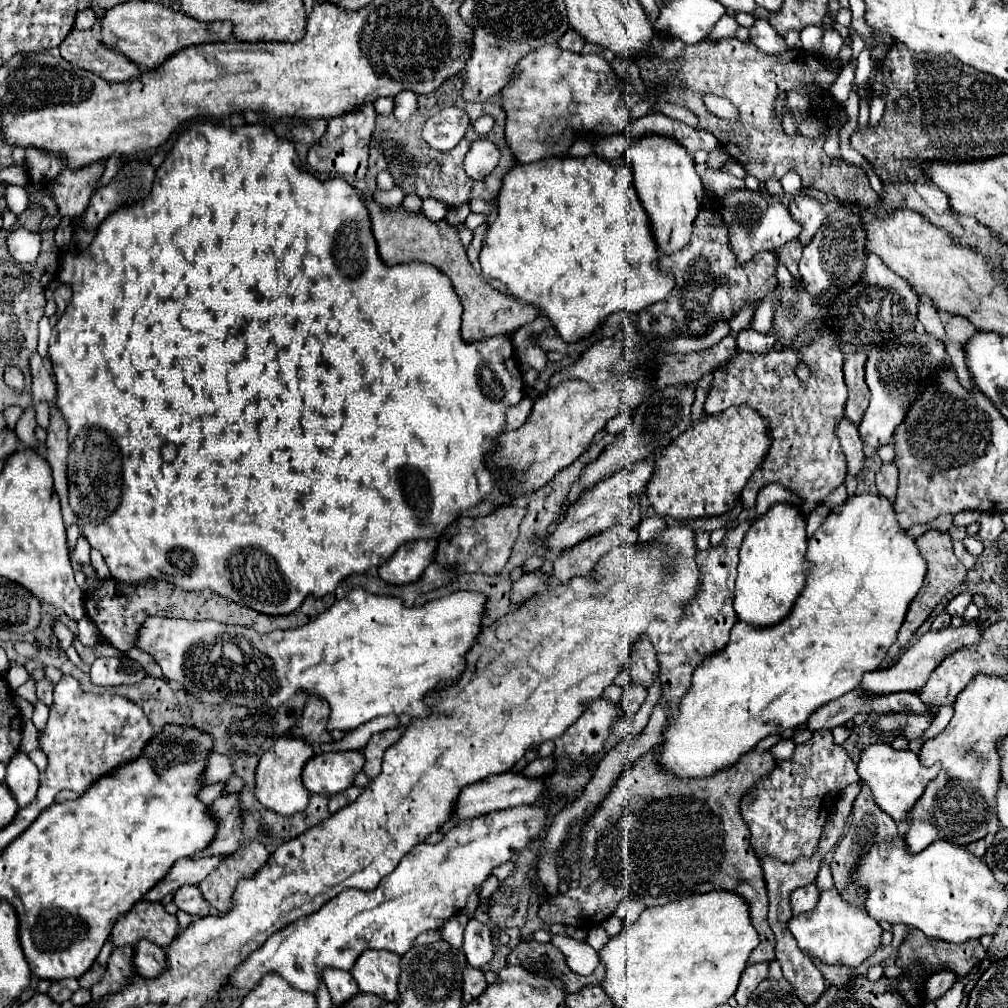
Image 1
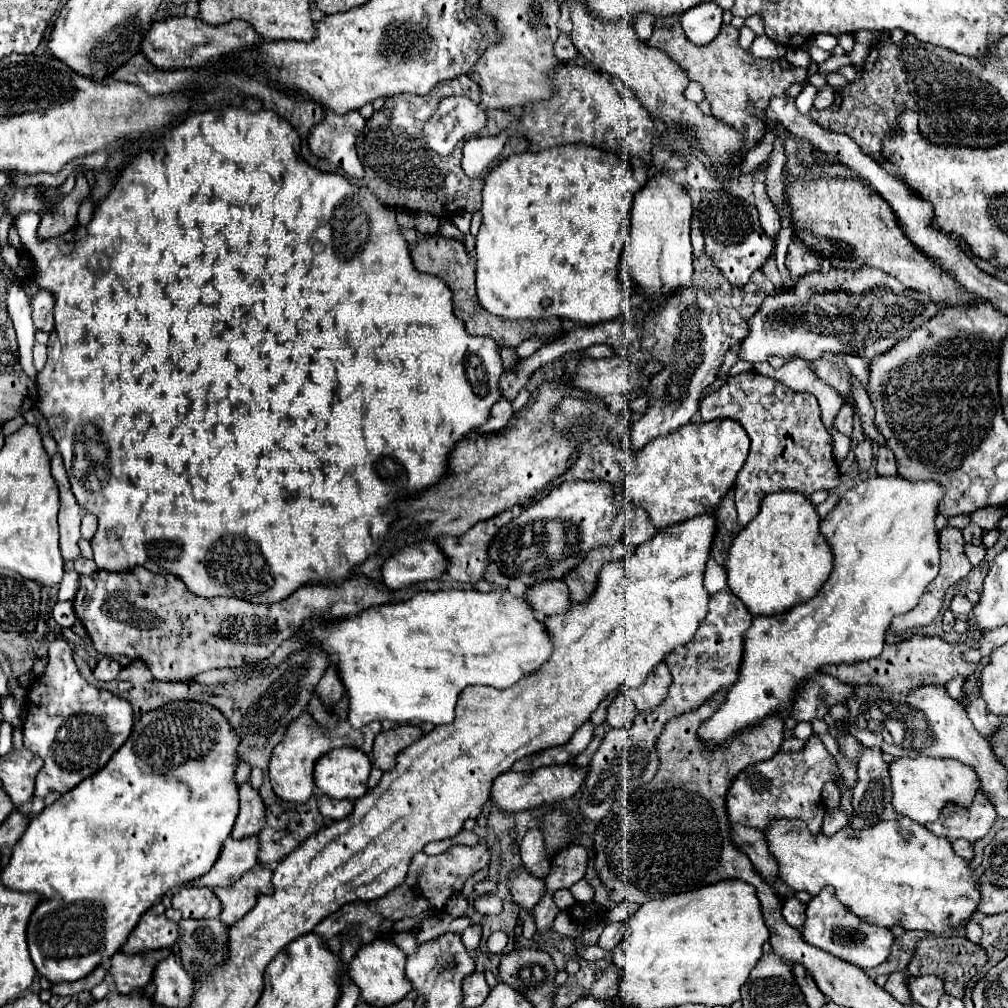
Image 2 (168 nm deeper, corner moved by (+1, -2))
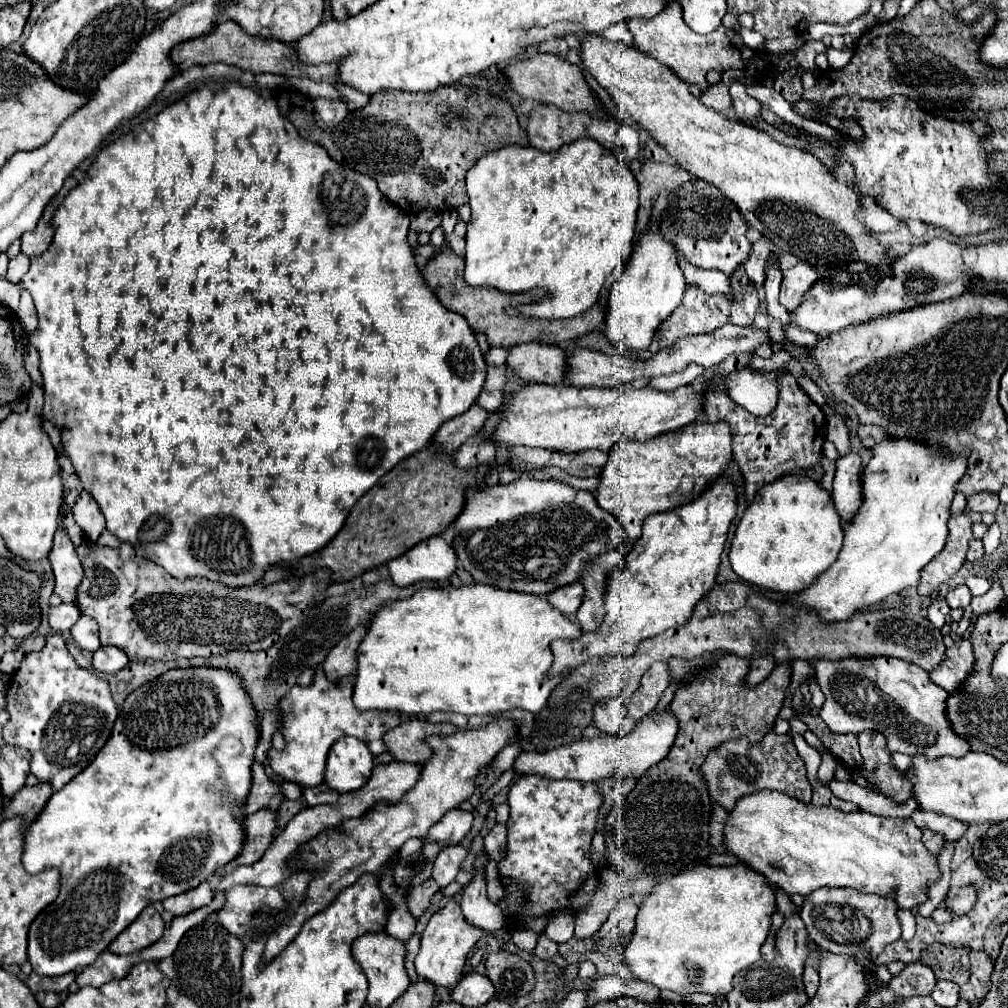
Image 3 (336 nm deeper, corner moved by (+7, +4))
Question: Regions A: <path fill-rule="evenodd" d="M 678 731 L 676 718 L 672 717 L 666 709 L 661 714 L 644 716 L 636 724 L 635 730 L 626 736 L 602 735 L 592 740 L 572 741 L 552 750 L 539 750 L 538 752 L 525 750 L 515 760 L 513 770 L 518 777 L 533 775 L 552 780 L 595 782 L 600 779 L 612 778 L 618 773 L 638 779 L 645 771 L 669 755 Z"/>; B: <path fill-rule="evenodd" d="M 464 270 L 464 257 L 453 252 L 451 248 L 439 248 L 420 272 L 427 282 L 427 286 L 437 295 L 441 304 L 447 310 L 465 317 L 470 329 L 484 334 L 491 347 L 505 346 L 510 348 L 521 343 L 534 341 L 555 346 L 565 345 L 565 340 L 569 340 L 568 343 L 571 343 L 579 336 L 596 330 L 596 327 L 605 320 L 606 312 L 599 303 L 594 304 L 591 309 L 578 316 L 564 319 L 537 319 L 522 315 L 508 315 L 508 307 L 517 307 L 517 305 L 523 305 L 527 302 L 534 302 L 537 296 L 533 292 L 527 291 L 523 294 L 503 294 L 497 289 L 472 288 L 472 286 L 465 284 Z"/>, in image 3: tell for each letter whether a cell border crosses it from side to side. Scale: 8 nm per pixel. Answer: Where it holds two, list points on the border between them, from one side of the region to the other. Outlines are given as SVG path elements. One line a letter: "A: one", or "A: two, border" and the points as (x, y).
A: one
B: one

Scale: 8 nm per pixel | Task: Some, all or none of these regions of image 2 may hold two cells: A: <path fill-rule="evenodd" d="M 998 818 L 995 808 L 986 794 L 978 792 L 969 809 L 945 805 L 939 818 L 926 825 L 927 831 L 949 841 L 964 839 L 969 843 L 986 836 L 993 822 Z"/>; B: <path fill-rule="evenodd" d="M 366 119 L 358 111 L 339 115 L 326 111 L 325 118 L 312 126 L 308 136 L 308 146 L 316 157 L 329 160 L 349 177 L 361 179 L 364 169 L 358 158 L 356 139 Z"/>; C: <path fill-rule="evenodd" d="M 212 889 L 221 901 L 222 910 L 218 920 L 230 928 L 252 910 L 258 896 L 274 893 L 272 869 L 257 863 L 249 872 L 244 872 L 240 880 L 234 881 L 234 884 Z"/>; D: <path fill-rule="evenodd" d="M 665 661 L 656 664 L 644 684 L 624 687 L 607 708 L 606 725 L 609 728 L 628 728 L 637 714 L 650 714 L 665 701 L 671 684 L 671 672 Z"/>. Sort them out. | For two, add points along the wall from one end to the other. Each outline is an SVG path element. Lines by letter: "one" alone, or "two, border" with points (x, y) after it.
A: one
B: one
C: one
D: two, border (618, 695), (625, 695), (632, 702), (638, 713)

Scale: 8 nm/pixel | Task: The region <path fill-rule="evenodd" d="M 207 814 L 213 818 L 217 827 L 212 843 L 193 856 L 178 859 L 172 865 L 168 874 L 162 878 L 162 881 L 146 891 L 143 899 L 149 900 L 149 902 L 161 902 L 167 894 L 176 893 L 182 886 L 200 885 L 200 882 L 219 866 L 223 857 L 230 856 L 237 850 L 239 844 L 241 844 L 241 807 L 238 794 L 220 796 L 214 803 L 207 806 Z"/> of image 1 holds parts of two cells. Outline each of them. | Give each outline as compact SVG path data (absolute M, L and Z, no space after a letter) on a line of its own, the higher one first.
M237 793L220 796L207 806L207 814L213 818L217 827L213 841L189 859L230 856L241 844L241 807Z
M220 856L178 859L162 881L146 891L143 899L149 900L149 902L161 902L167 894L176 893L182 886L200 885L200 882L219 866L222 859L223 857Z

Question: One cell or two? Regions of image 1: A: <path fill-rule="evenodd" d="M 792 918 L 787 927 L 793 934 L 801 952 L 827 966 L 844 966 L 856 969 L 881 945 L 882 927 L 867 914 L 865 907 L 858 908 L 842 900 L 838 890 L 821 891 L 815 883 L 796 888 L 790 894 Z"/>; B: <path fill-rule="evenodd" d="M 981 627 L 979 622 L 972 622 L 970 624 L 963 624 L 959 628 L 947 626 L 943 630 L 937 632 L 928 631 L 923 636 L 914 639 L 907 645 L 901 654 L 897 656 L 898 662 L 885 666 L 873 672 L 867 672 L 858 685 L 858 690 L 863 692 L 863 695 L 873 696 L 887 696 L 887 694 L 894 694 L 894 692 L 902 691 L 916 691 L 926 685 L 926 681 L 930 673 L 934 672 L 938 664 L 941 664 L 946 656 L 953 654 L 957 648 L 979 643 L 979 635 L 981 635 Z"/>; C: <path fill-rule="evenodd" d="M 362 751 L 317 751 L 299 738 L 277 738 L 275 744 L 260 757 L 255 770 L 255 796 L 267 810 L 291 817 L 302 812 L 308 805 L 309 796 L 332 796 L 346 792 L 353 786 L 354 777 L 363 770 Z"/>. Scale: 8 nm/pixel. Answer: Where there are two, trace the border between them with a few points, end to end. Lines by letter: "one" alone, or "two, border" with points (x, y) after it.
A: two, border (820, 890), (818, 899), (811, 909), (793, 915)
B: one
C: two, border (316, 750), (303, 765), (300, 774), (303, 786), (310, 794)

